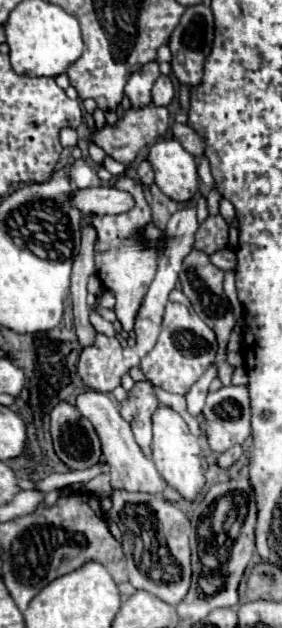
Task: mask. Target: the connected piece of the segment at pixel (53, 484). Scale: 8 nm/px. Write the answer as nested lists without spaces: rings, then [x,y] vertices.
[[[108,464],[104,466],[94,466],[94,468],[88,468],[88,470],[80,470],[80,472],[64,472],[64,474],[50,474],[46,476],[40,484],[38,484],[38,490],[42,492],[50,492],[50,490],[64,490],[68,488],[70,484],[76,484],[76,482],[88,482],[92,480],[94,476],[98,476],[100,472],[108,472]]]

